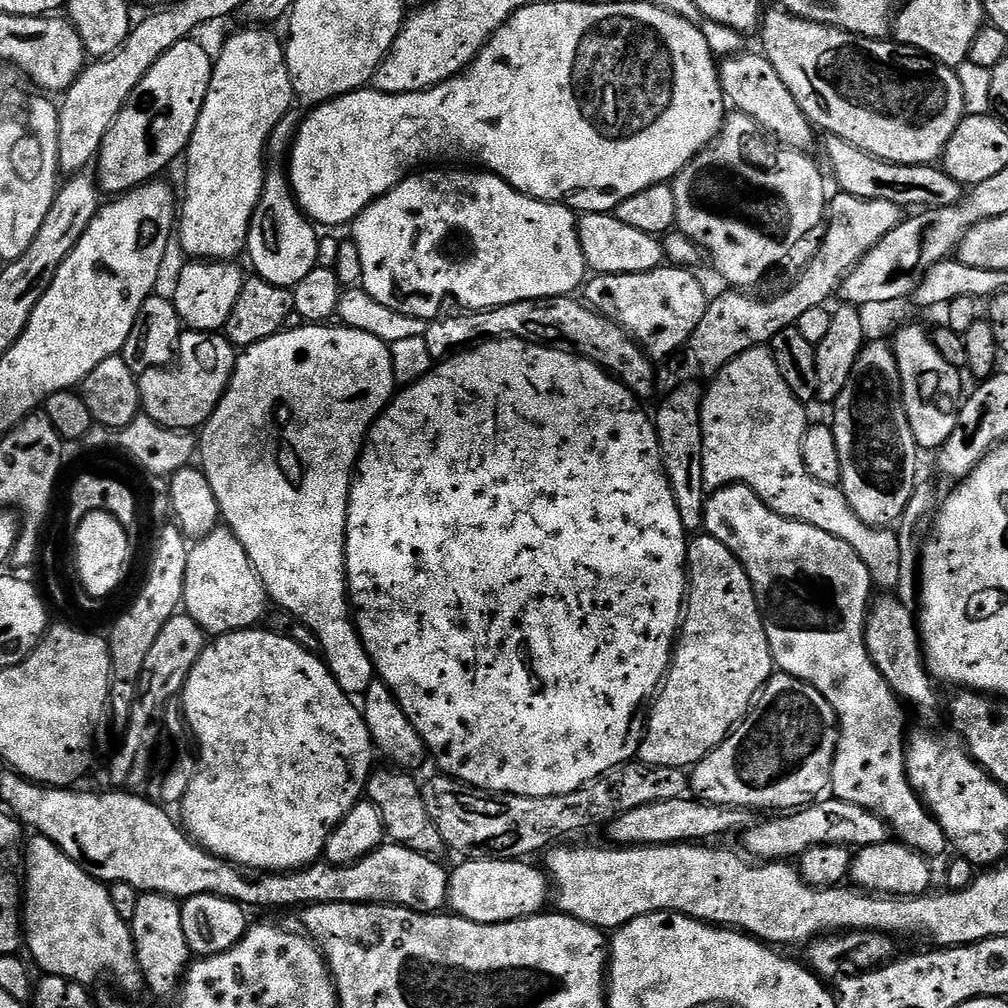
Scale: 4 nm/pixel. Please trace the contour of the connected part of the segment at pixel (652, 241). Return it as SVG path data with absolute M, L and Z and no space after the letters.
M585 212L576 225L584 263L596 274L634 274L649 272L665 263L664 246L657 237L642 234L634 226L626 226L615 214Z

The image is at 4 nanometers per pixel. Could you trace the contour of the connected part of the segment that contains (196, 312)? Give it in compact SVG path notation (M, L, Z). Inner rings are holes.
M197 259L188 262L176 276L176 289L170 292L181 325L194 332L219 333L226 318L230 318L230 310L234 310L234 302L238 302L238 294L242 294L245 279L246 272L236 262Z

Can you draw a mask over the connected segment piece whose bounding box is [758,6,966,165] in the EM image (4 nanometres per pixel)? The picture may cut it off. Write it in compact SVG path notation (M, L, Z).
M775 6L769 8L769 12L767 9L763 13L762 27L758 32L758 36L764 39L763 55L768 57L774 70L778 70L778 78L782 78L782 82L786 82L786 90L790 90L790 94L794 94L794 102L798 102L798 106L802 106L802 110L817 129L823 130L825 128L823 130L825 133L842 138L846 142L858 146L863 152L868 152L871 156L877 156L879 160L885 160L891 164L935 165L943 157L950 138L954 138L954 130L958 130L958 126L964 121L966 115L964 99L962 98L962 83L958 82L955 67L940 64L932 57L923 55L916 48L909 48L906 44L897 44L888 38L871 40L841 28L831 28L825 24L804 20L801 16L790 14L784 8Z

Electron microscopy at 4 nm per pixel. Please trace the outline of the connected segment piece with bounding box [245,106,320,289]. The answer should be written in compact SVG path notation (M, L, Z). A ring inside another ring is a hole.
M293 106L282 116L265 148L266 163L263 192L259 196L258 206L251 216L248 228L246 256L249 256L255 275L283 288L294 288L298 282L310 274L317 265L317 242L319 233L315 225L301 212L292 193L288 180L287 159L296 140L297 131L307 116L300 106Z

